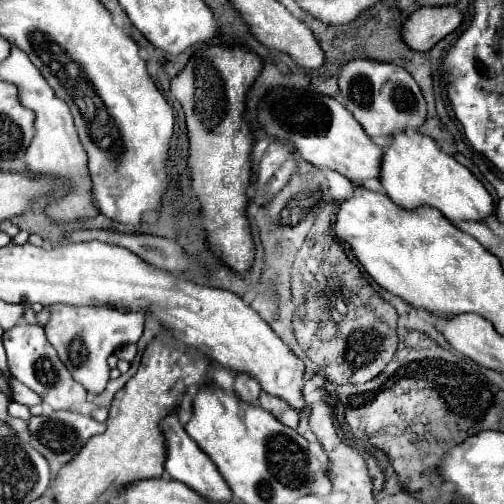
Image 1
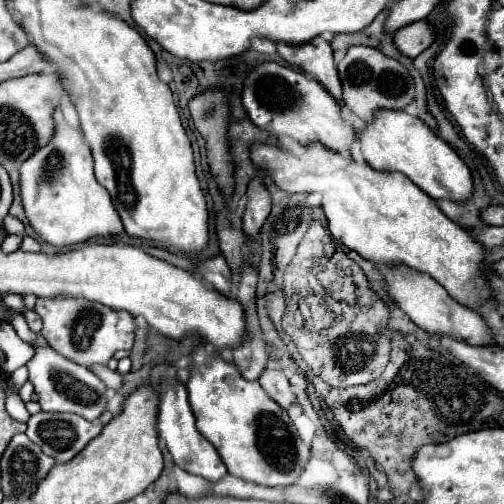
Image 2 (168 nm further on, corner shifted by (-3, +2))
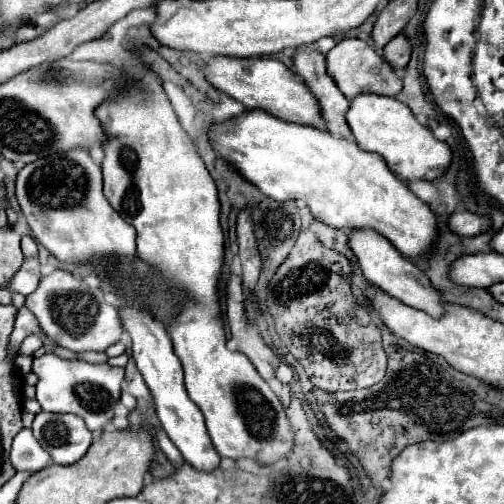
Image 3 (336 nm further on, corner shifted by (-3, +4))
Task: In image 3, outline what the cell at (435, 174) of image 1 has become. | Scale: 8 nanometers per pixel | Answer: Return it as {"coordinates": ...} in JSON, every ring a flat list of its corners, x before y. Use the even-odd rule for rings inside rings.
{"coordinates":[[365,95,355,97,347,111,347,123,363,151,381,155,389,169,405,181,435,181,451,165,451,149,447,143,433,137,431,129,421,125,411,109,391,97]]}

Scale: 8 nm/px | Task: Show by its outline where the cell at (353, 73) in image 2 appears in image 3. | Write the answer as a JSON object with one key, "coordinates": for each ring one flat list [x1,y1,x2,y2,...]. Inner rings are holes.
{"coordinates":[[343,39,341,43,337,43,327,53,327,71,349,101,361,93,397,97,403,89,403,81,397,77,395,69,381,55,377,55,371,45,367,45,361,39]]}

